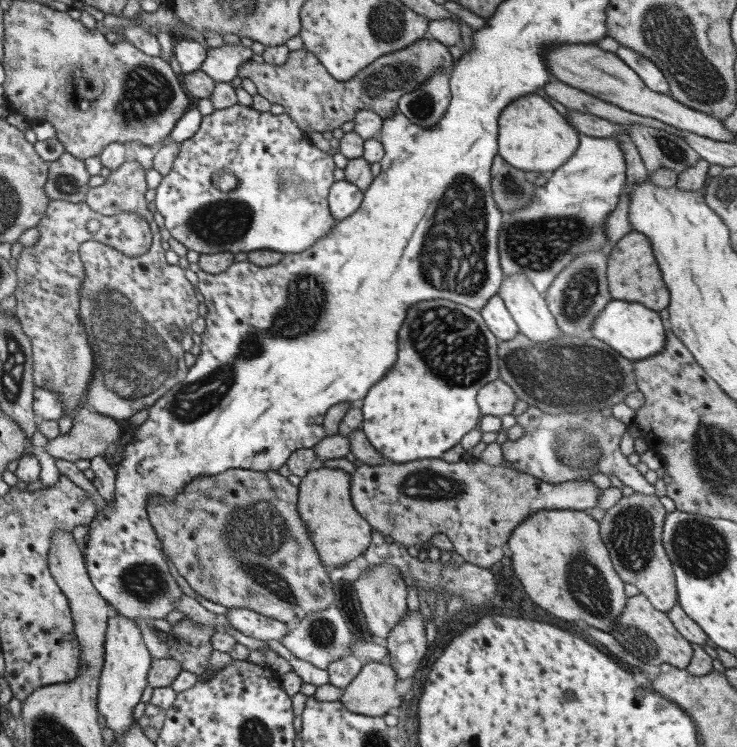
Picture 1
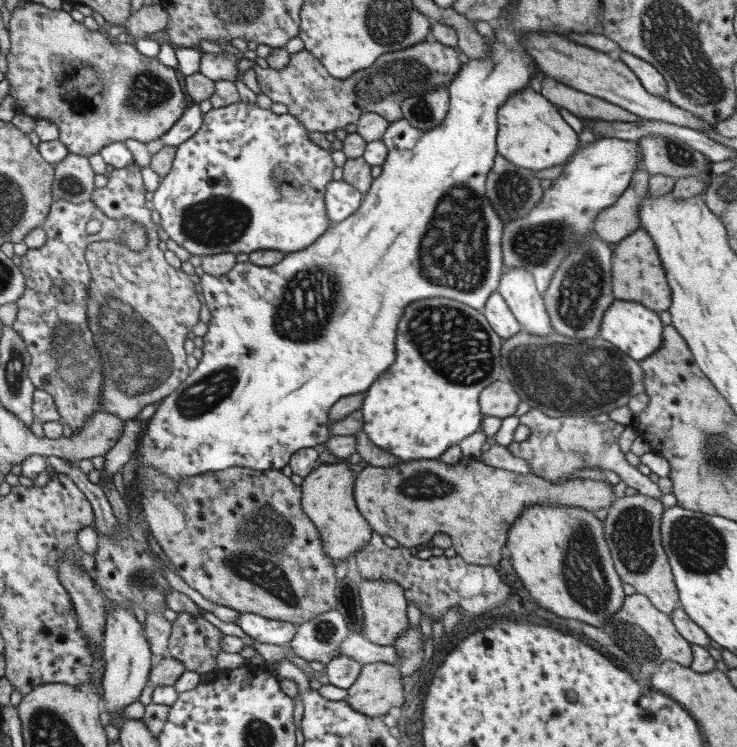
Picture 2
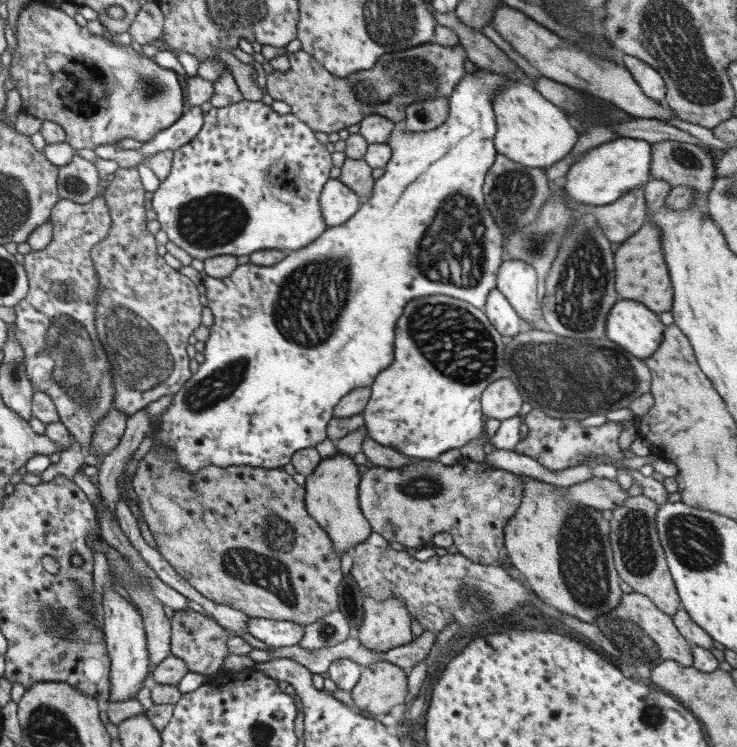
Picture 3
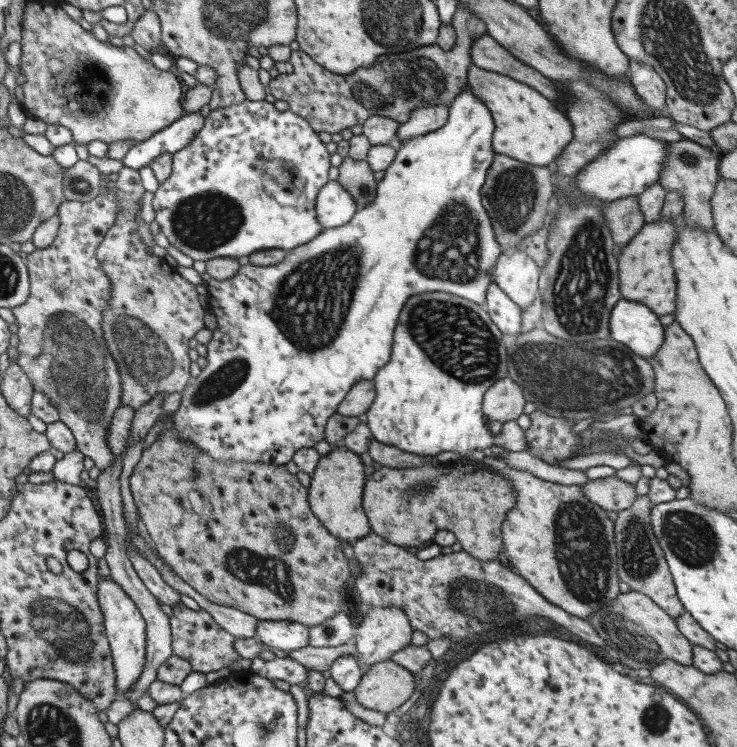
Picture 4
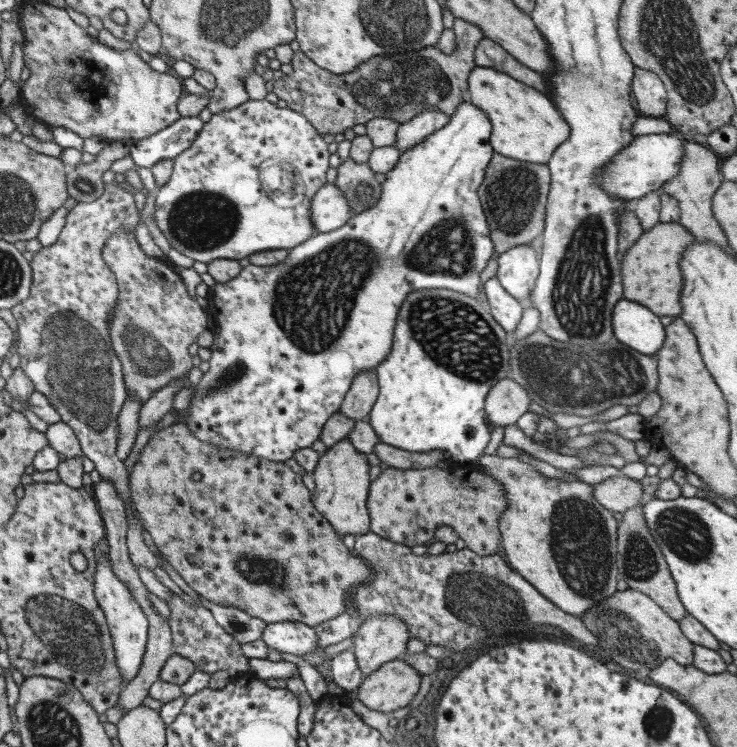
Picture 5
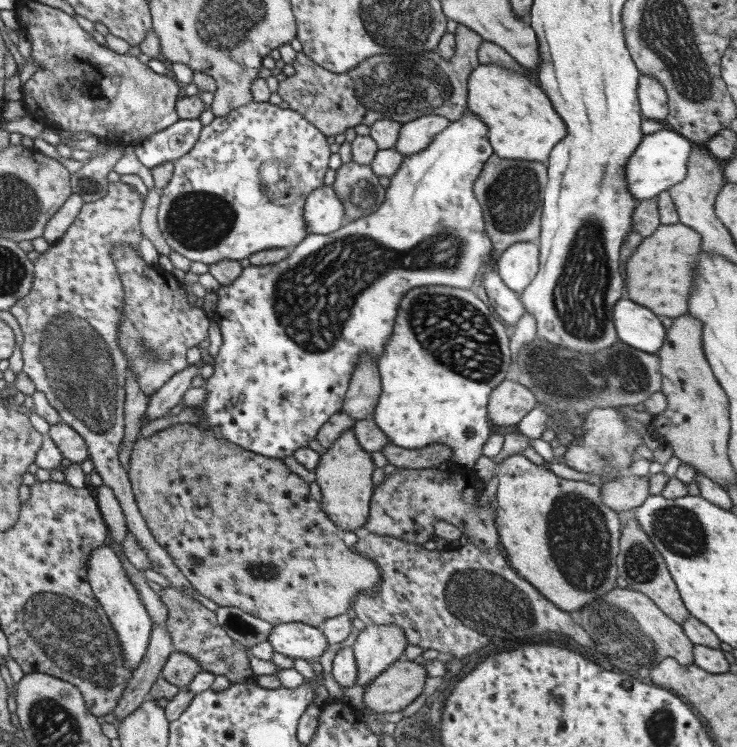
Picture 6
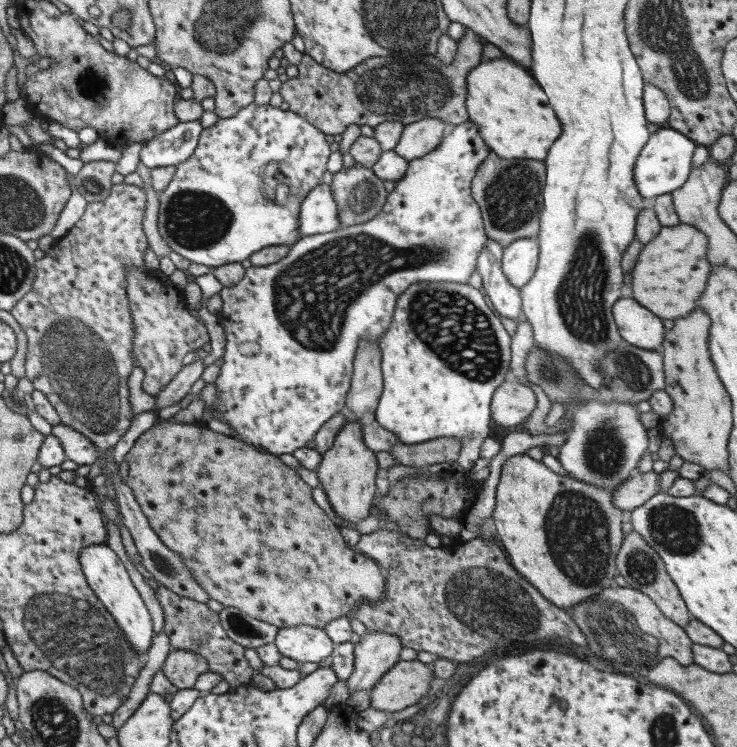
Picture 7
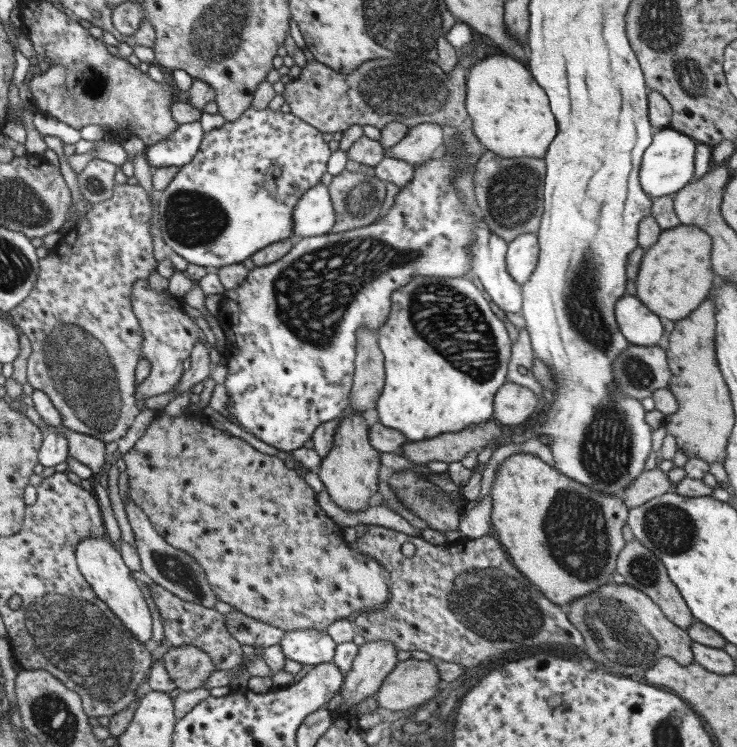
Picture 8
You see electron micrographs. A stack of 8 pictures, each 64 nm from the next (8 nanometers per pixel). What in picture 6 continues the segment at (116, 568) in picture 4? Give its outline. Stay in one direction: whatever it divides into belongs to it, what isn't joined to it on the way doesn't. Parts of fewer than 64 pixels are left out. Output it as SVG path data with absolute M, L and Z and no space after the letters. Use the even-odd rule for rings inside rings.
M104 483L97 489L98 492L96 492L95 498L99 512L107 527L108 539L122 545L129 529L120 502L114 495L112 488L109 488ZM152 625L151 628L146 654L132 673L130 682L113 710L115 724L120 723L149 698L152 684L161 676L168 657L175 651L166 625Z

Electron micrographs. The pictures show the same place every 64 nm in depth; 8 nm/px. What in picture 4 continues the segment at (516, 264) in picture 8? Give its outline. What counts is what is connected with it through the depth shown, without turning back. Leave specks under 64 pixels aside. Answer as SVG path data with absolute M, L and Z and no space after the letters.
M511 249L498 256L493 282L524 311L538 297L541 269L524 250Z

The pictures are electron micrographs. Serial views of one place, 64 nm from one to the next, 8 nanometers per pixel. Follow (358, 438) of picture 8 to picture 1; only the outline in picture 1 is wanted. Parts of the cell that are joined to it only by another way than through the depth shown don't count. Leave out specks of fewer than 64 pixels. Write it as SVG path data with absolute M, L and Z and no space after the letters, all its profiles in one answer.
M317 466L301 478L301 483L298 487L297 512L305 528L308 530L307 534L310 535L310 540L314 544L314 549L317 551L321 564L329 570L344 568L355 559L360 559L371 543L372 528L353 508L349 490L350 481L351 474L342 469Z

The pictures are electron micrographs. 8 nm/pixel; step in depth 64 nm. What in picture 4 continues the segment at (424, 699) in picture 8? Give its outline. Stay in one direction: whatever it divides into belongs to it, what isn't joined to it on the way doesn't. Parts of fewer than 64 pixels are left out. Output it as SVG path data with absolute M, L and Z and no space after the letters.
M388 659L364 671L353 691L364 708L387 714L402 706L414 690L414 673Z

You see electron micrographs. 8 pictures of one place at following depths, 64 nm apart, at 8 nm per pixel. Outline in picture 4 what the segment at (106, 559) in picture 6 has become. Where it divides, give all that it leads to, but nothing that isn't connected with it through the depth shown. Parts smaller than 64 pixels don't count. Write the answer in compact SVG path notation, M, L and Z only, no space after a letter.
M99 577L98 590L96 592L99 607L103 614L105 634L110 644L110 650L116 672L116 693L117 698L123 697L130 690L140 674L144 672L146 664L146 624L137 604L122 590L120 584L116 584L112 578Z

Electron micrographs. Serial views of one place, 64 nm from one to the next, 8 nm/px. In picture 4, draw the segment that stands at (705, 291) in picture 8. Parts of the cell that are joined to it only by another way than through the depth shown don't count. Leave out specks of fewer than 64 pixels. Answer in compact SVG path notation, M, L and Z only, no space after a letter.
M667 220L650 221L622 248L618 256L620 292L626 300L638 300L646 304L659 317L676 312L676 278L670 262L672 243L678 241L678 230Z

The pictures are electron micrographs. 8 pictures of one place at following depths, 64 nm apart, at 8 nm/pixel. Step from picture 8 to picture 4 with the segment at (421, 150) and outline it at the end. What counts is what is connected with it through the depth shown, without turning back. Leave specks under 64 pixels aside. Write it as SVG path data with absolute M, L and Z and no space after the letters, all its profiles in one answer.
M428 105L412 109L408 120L401 123L397 129L396 140L401 143L404 139L438 130L448 122L448 117L448 105Z

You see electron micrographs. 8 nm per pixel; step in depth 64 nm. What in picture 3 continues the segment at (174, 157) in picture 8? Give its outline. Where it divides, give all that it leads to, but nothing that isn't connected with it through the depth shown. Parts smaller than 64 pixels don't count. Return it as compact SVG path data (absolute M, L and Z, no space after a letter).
M191 106L170 128L154 134L154 138L143 144L142 149L123 150L115 144L98 146L94 151L104 160L112 160L120 168L139 168L141 163L146 164L150 155L154 156L164 150L176 151L188 144L203 127L204 113L199 106Z

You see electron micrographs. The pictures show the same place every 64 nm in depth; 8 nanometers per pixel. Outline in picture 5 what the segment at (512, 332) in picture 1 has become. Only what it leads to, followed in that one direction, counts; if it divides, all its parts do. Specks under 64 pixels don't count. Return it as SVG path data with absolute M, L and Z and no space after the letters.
M496 276L486 282L484 290L488 301L486 306L490 308L490 314L494 316L494 320L506 332L514 332L522 318L525 305L521 304L512 295L508 295L506 290L500 286Z

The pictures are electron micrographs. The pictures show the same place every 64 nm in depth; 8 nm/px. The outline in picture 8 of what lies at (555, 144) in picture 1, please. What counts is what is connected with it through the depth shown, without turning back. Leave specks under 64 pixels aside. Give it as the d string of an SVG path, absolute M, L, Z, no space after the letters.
M497 53L479 60L467 73L465 107L470 118L472 118L474 132L476 132L478 140L490 152L494 152L501 158L528 156L528 158L544 159L550 142L553 142L554 137L558 134L558 125L554 113L550 112L551 106L548 106L548 96L536 84L536 80L526 67L521 61L513 57Z

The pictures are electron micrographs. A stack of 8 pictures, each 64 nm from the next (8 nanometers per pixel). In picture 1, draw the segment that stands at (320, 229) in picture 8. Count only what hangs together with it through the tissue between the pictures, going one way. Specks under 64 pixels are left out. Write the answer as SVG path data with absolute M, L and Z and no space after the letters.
M334 181L328 194L330 213L336 220L349 217L360 208L363 202L364 191L356 185L346 181Z

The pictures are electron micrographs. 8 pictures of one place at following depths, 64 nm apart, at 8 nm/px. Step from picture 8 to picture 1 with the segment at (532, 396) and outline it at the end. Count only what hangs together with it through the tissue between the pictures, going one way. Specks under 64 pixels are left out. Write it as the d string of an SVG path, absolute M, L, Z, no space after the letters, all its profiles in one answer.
M498 378L482 387L476 395L482 415L504 416L510 414L518 399L509 384Z

